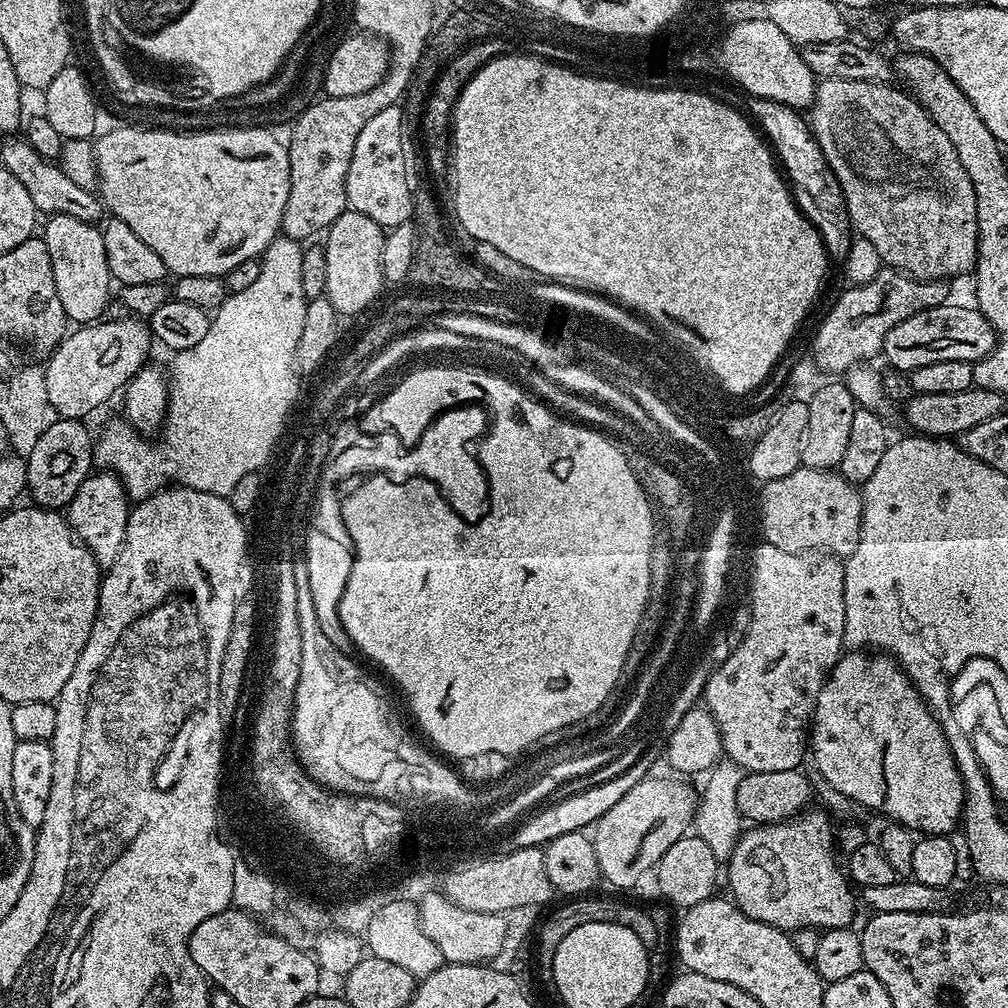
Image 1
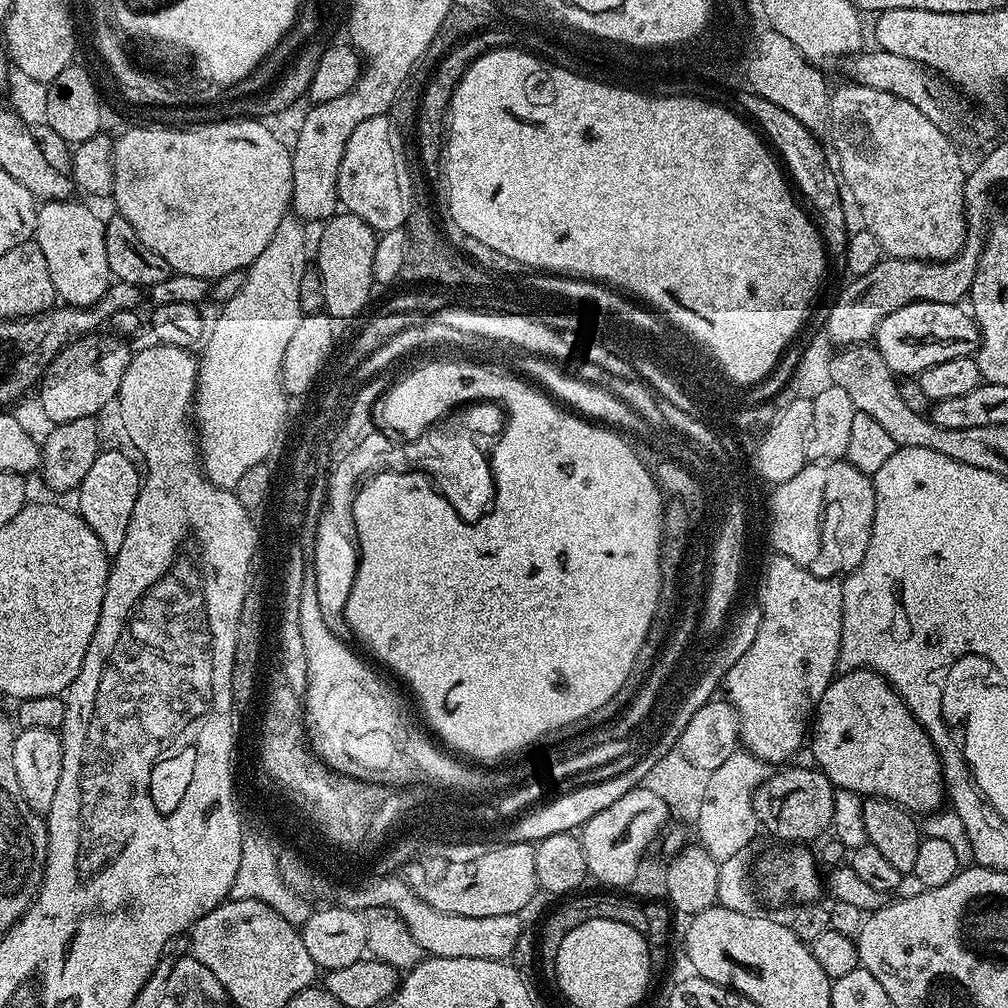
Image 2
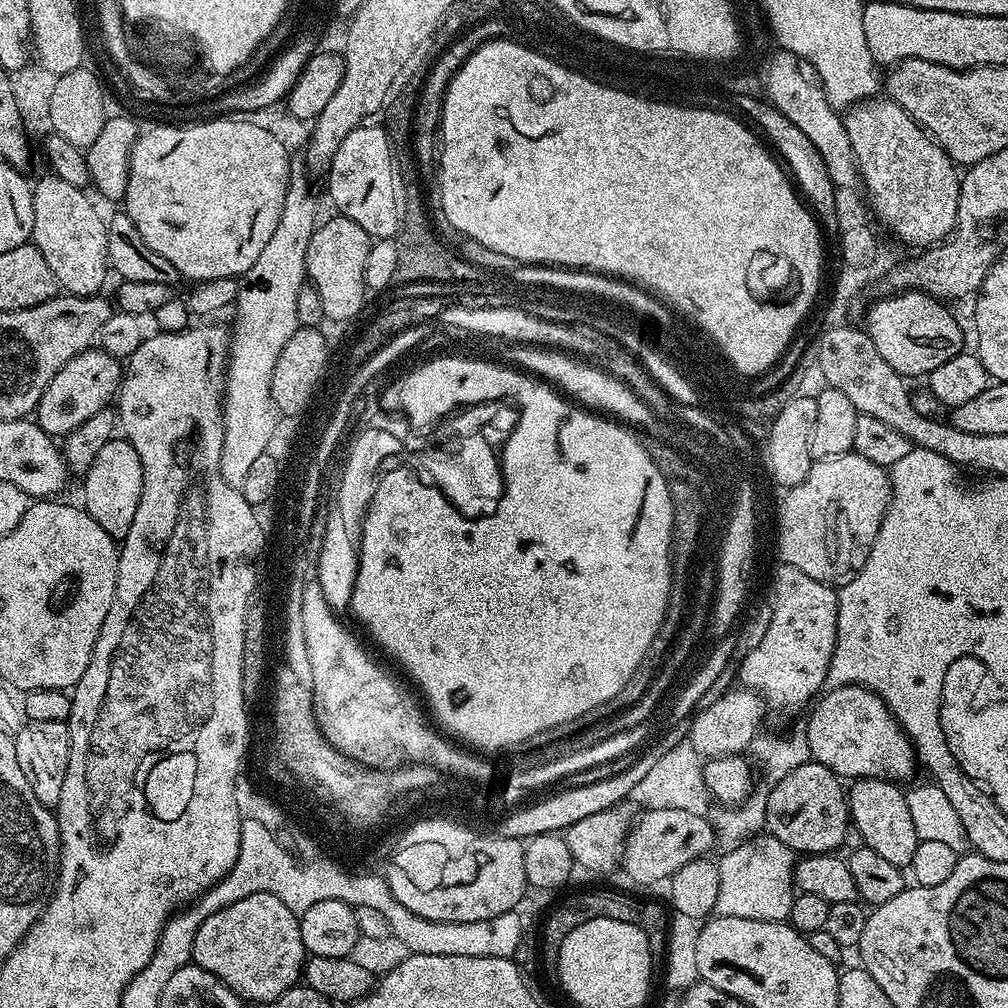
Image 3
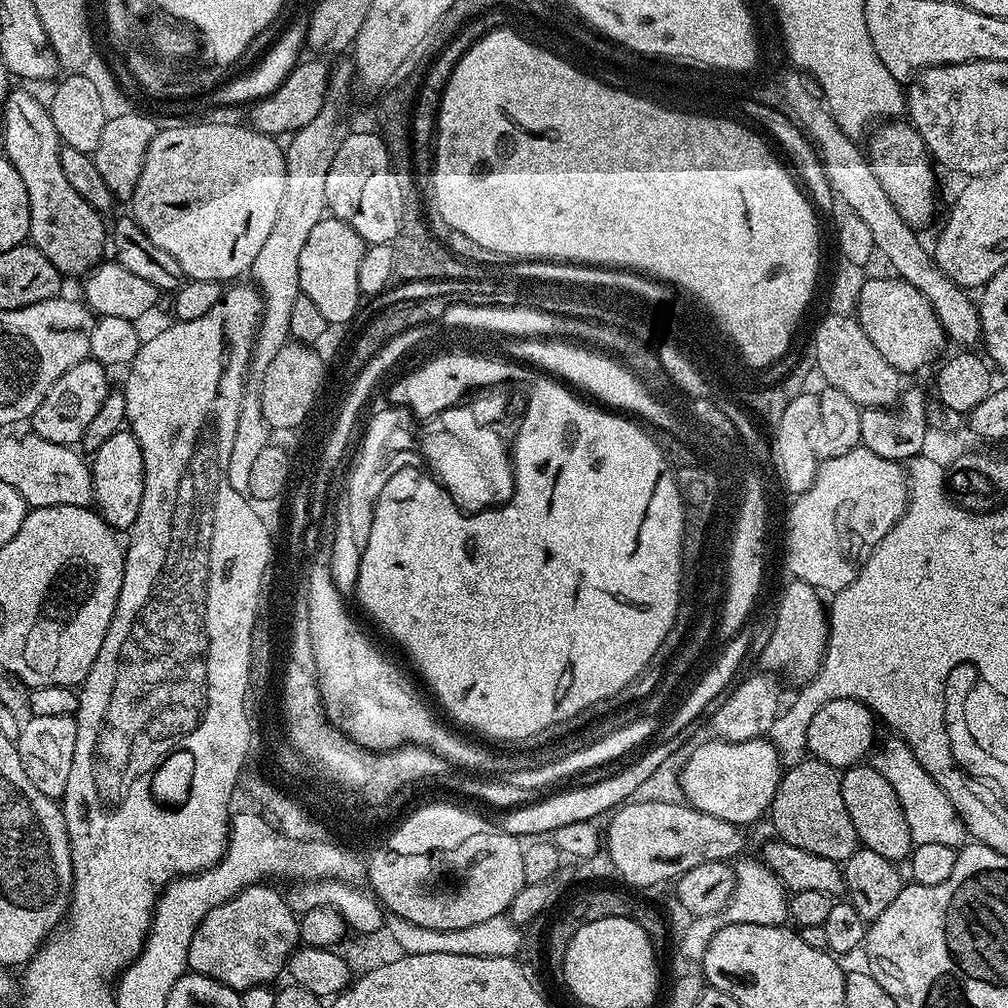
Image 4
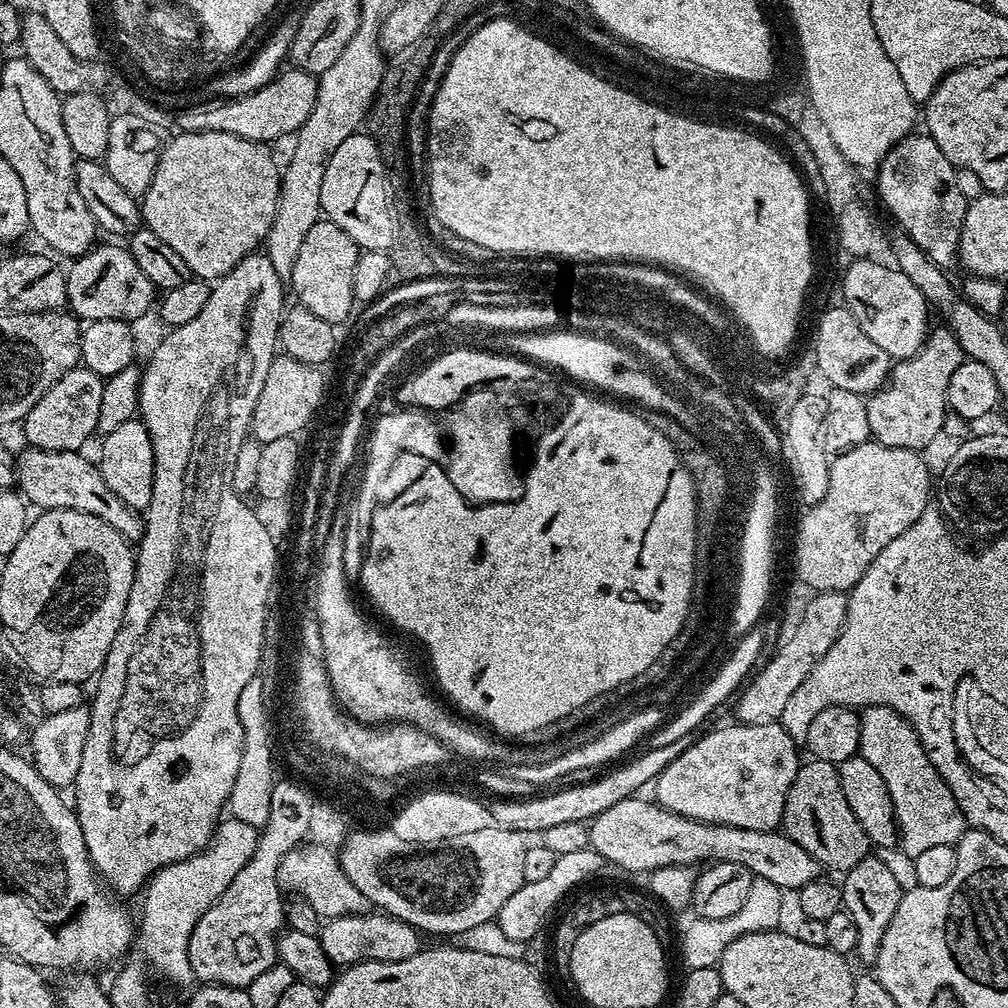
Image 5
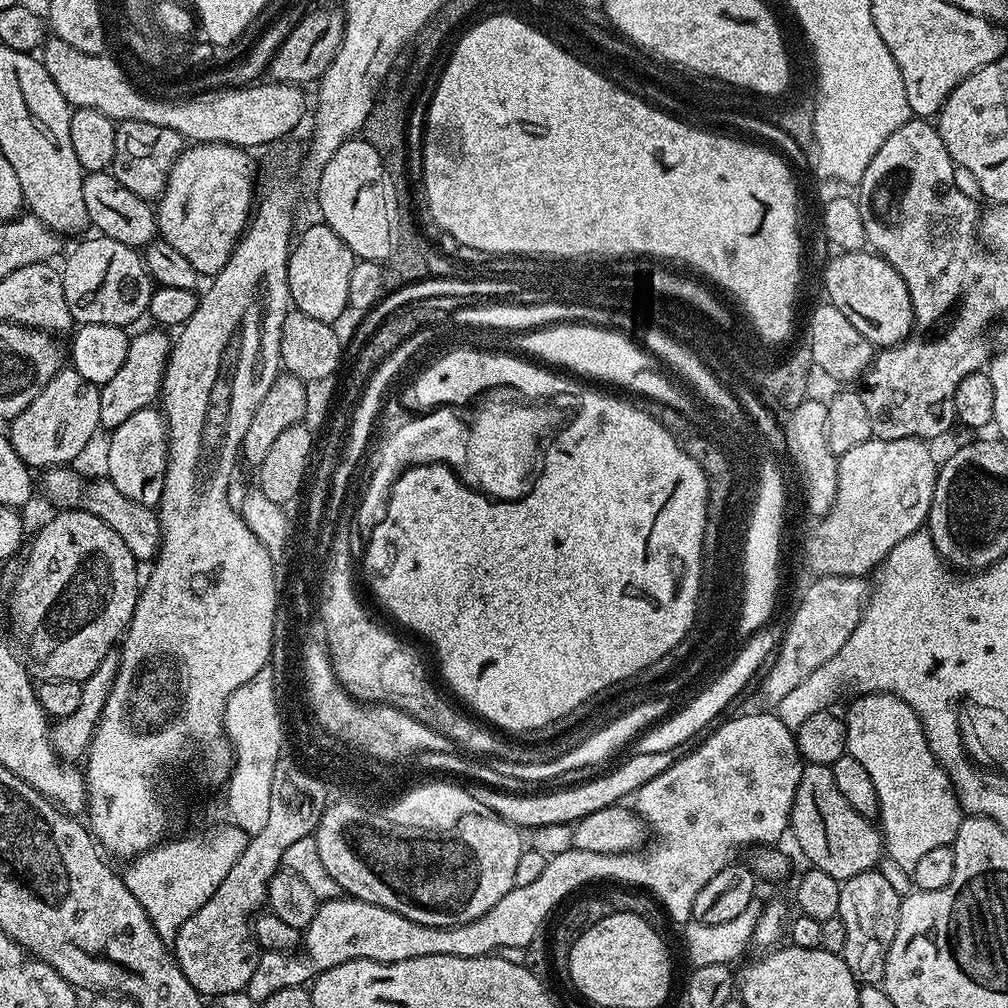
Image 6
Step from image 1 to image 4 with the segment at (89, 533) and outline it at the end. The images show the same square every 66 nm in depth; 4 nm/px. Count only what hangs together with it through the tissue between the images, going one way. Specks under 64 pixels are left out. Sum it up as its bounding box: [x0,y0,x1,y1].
[90,430,144,530]

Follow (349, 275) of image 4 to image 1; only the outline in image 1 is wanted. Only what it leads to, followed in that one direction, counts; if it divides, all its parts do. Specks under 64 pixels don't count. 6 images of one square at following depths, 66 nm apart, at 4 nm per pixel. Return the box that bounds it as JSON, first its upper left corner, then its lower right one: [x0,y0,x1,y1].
[322,210,386,317]

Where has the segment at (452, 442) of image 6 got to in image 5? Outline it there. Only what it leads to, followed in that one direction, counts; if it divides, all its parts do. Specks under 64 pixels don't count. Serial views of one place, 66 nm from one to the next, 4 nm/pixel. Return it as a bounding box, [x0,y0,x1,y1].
[348,409,446,540]

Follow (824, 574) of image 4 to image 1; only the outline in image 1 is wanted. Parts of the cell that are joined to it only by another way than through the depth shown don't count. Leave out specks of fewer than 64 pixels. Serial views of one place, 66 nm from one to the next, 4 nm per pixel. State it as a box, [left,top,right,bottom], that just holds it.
[761,468,864,558]

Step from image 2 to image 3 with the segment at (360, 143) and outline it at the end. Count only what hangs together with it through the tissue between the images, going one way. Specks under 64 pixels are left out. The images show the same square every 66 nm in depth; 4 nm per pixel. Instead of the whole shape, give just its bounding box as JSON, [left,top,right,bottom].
[326,122,400,238]

